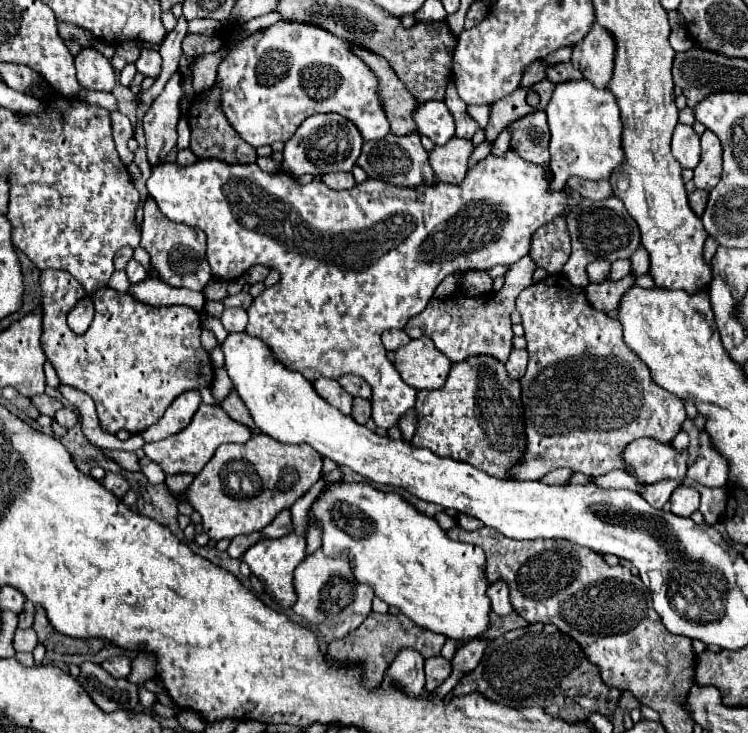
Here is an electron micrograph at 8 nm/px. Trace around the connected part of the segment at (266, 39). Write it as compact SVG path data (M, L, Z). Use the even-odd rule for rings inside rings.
M274 23L268 29L256 31L244 41L232 45L228 57L218 67L222 109L238 135L252 147L284 141L300 127L300 123L316 113L338 113L350 119L364 141L384 139L390 133L382 99L378 93L378 77L366 63L354 55L346 41L328 31L304 23Z

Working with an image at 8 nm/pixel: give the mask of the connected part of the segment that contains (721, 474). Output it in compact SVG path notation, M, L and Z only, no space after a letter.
M700 431L700 451L688 467L688 477L708 487L724 487L728 481L728 459L714 447L708 431Z

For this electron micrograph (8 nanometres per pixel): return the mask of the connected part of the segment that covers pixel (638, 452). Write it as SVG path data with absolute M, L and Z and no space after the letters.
M638 439L626 447L626 463L634 467L634 477L640 483L654 483L662 479L684 479L688 453L676 453L676 449L662 447L654 439Z

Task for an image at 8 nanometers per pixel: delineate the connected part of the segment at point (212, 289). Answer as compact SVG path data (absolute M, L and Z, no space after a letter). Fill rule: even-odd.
M212 279L212 281L206 285L206 289L204 289L206 299L208 299L208 301L222 301L224 297L228 297L226 285L228 285L228 283L226 283L224 279Z

